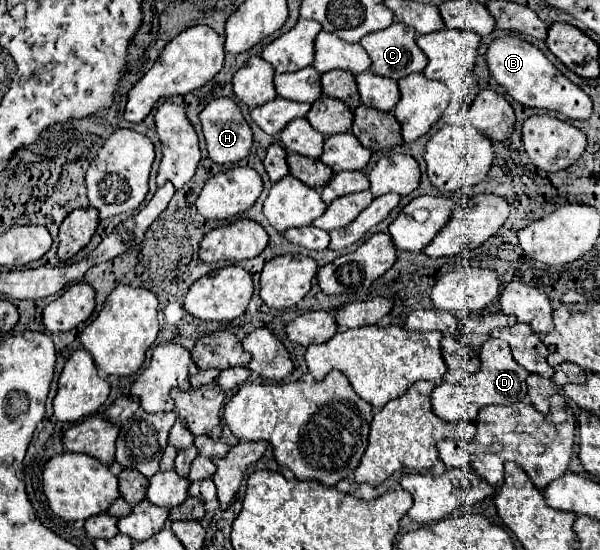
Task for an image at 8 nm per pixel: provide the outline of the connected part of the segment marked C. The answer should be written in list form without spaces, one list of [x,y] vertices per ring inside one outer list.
[[[393,22],[381,32],[363,36],[361,46],[371,58],[371,70],[393,80],[421,72],[427,64],[425,54],[415,44],[415,30],[399,22]]]

